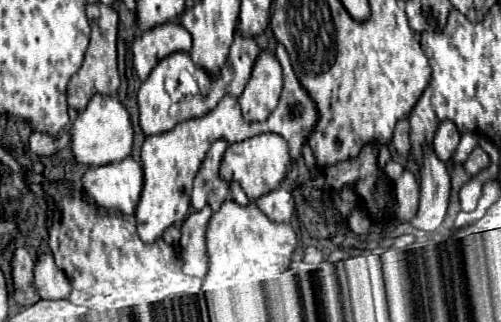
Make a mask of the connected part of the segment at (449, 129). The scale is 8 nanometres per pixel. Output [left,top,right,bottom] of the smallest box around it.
[434,122,460,164]

